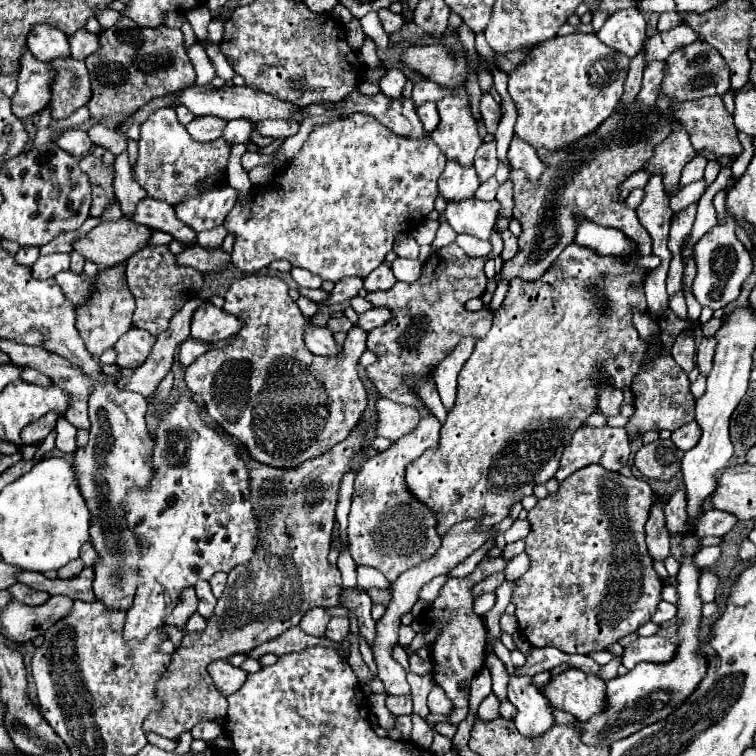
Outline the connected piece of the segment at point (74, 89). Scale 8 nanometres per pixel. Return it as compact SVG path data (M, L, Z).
M67 56L59 60L51 60L49 64L55 70L55 78L51 82L49 110L53 120L61 120L71 116L77 108L89 102L91 82L83 60L75 60Z

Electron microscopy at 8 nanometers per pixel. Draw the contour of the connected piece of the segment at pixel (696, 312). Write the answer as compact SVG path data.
M685 293L685 299L689 318L693 320L693 322L697 322L701 314L702 306L690 293Z

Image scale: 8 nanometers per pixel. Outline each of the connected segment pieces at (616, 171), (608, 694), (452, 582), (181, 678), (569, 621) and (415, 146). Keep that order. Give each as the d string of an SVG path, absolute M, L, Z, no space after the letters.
M635 100L631 106L617 108L603 124L599 124L599 128L595 128L595 132L591 132L591 136L583 136L583 140L577 140L575 144L569 144L567 148L557 148L555 152L547 152L547 148L539 148L537 154L545 162L547 170L541 174L541 178L535 184L531 184L531 180L527 180L525 172L511 170L513 200L515 200L513 218L521 222L523 234L519 236L519 252L515 254L515 258L511 262L503 264L503 272L501 272L499 280L501 278L511 280L515 276L519 276L523 280L537 280L539 276L543 276L543 272L547 272L547 268L557 260L557 256L563 252L563 248L573 242L575 232L577 232L577 220L581 220L581 218L591 220L601 226L611 226L611 228L621 230L631 240L639 240L639 252L643 256L651 254L651 236L641 226L637 212L633 208L629 208L625 204L625 200L621 200L619 186L631 174L641 170L647 164L647 160L651 160L651 156L655 154L655 144L659 144L659 140L665 140L671 134L669 124L671 124L671 120L667 120L667 116L663 116L659 112L659 108L639 104Z
M687 534L683 538L683 564L679 568L679 602L677 602L677 616L681 620L679 628L679 648L677 656L667 662L667 664L637 664L633 670L629 670L623 676L617 676L607 682L605 688L605 698L607 698L607 708L599 712L599 716L591 716L587 722L575 720L577 732L587 740L587 744L609 744L621 738L627 738L641 728L655 724L663 718L667 718L675 708L679 708L699 686L707 672L707 656L713 654L713 648L705 644L703 640L697 638L699 632L699 622L701 622L701 606L703 602L699 600L697 584L699 584L699 568L693 564L693 554L699 550L699 540L693 534Z
M485 556L477 568L473 570L473 574L469 574L467 578L449 578L443 588L439 590L439 596L433 600L431 606L425 608L423 612L423 620L427 624L435 624L439 628L439 636L435 638L435 642L431 644L431 658L433 658L433 680L447 692L447 698L453 702L453 712L449 714L449 720L453 724L459 724L465 716L467 716L467 702L469 702L469 682L479 674L479 670L483 668L483 662L485 662L485 650L487 650L487 630L485 630L485 624L479 616L473 616L473 608L461 608L461 604L471 604L471 602L461 602L461 596L469 596L471 594L471 588L475 584L479 584L481 580L485 580L487 576L495 574L495 572L503 572L507 566L507 560L503 556L497 556L497 558L489 558Z
M361 420L343 442L335 444L331 450L317 456L315 460L307 460L299 468L291 468L291 470L269 468L265 464L255 462L243 448L243 444L239 440L235 440L233 436L229 436L235 444L239 444L239 452L241 452L243 460L247 460L247 468L251 474L251 502L253 502L255 516L265 516L269 520L269 530L265 530L267 532L267 536L263 536L265 544L259 548L257 556L253 560L249 560L247 564L237 566L229 574L225 592L217 600L215 614L211 616L211 620L207 620L205 632L201 632L201 634L189 632L183 638L183 646L177 652L173 652L171 668L163 676L163 680L159 680L159 690L157 690L159 698L163 700L163 710L149 714L149 718L143 724L143 728L147 732L155 732L165 738L179 738L185 730L191 730L195 724L199 724L203 720L225 718L227 716L227 700L215 688L215 684L207 672L207 666L213 660L227 658L235 652L245 654L245 652L253 650L255 646L281 636L285 630L297 626L299 620L303 618L303 614L311 608L343 606L341 604L341 592L343 592L341 574L339 574L337 566L329 564L327 556L329 556L329 544L331 544L331 530L335 524L335 508L337 508L337 500L339 500L339 482L341 482L343 474L351 470L353 456L363 448L365 434L367 434L367 424Z
M591 464L589 468L581 468L579 472L573 472L571 476L567 476L567 480L563 480L559 484L557 494L545 496L543 500L537 502L537 506L533 510L529 510L527 520L531 522L531 532L525 538L527 546L525 552L531 558L531 568L529 572L525 572L519 580L517 580L517 588L513 594L513 604L517 606L517 620L519 620L519 630L521 634L535 646L535 648L559 648L565 654L591 654L591 652L599 652L599 650L607 650L613 642L617 642L619 638L637 632L639 626L643 626L645 622L651 620L651 616L655 614L657 604L661 602L661 588L663 582L659 580L659 576L653 570L653 560L647 552L647 544L645 544L645 522L649 516L649 510L653 506L653 490L649 488L649 484L645 480L639 478L625 478L623 474L613 474L609 470L605 470L599 464Z
M351 114L345 118L333 118L327 124L315 126L309 134L309 138L305 140L303 148L297 152L297 156L287 164L285 168L285 176L283 170L277 172L273 176L273 180L265 186L253 186L241 200L241 196L237 194L237 202L233 206L233 210L227 214L225 220L225 228L227 232L231 232L235 236L235 246L231 252L231 262L243 270L243 272L259 272L265 266L269 266L273 260L287 260L293 266L305 268L313 274L317 274L321 280L329 280L329 282L339 282L343 278L349 276L359 276L359 278L367 278L369 272L373 272L387 256L387 252L391 252L393 242L399 234L409 234L413 232L413 228L427 218L427 214L435 208L435 198L437 198L437 178L441 176L443 168L445 168L445 156L443 152L439 152L439 146L431 140L431 136L427 136L427 140L407 140L405 136L395 136L389 128L385 128L383 124L379 124L373 116L363 116L363 114Z

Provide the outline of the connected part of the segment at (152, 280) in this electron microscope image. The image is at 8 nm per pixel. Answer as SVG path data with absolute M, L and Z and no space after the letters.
M145 246L127 260L127 284L137 300L133 326L157 336L167 330L173 314L203 286L203 276L193 268L179 268L167 246Z

